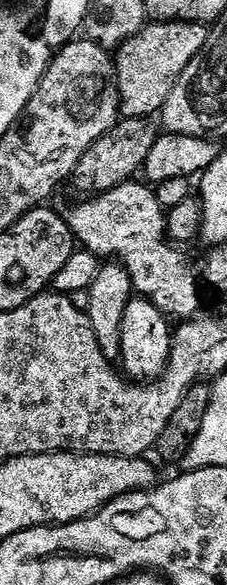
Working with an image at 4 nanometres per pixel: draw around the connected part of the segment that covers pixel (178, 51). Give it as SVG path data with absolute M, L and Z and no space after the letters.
M154 22L119 46L114 56L114 76L121 117L133 120L157 115L184 68L201 54L208 39L210 30L200 22Z

